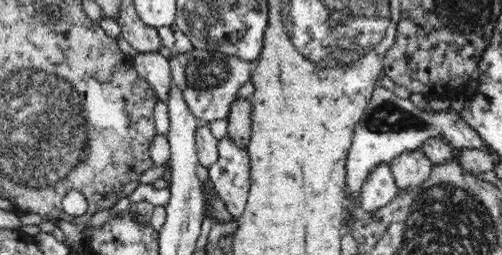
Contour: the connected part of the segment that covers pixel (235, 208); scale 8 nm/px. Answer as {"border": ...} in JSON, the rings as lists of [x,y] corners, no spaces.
{"border":[[[229,137],[218,142],[219,158],[208,168],[215,190],[232,216],[241,216],[247,202],[249,153],[239,149]]]}

